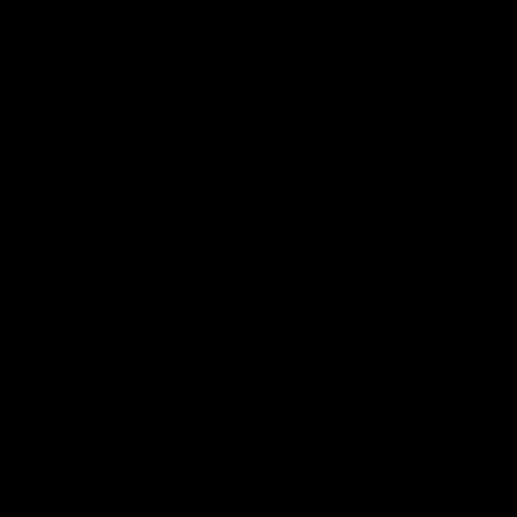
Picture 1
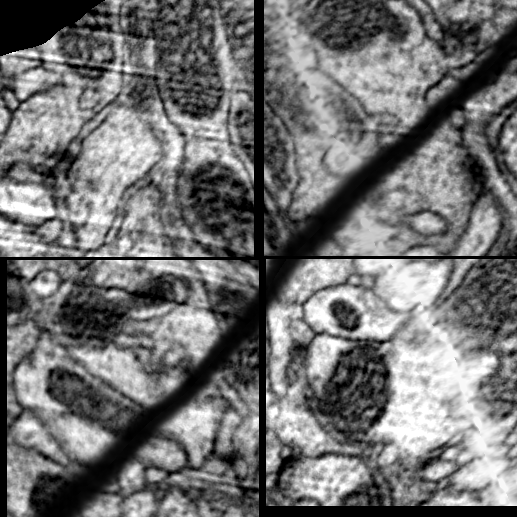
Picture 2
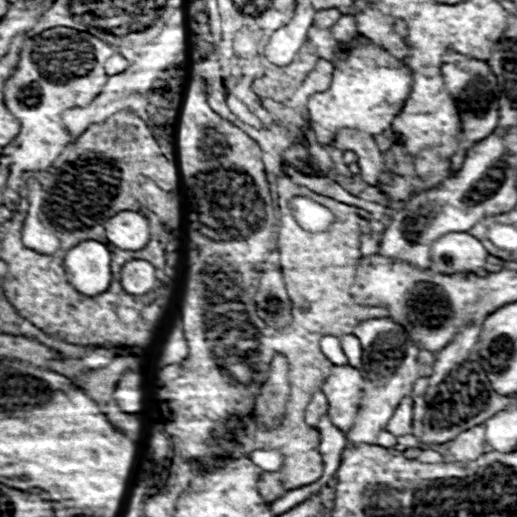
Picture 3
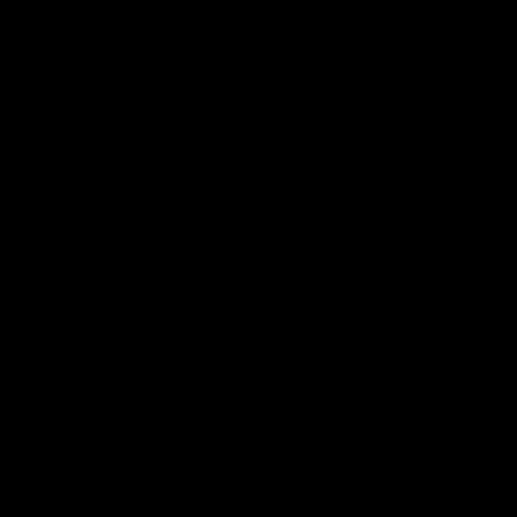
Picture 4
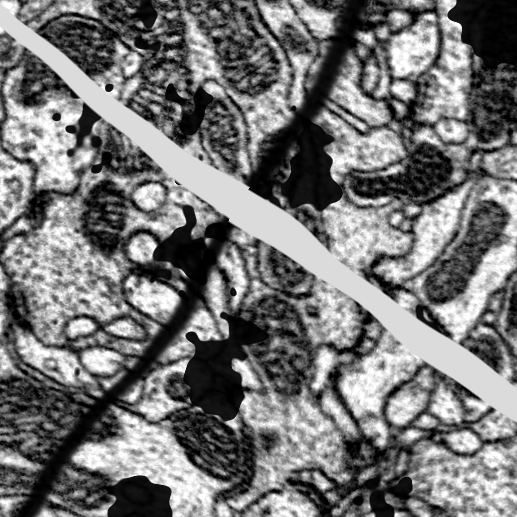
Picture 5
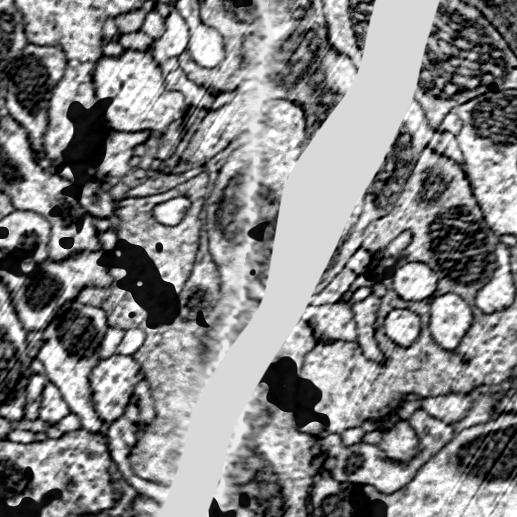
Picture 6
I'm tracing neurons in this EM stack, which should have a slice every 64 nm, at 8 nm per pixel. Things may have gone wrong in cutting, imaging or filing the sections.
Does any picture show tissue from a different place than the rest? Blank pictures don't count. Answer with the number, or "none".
none

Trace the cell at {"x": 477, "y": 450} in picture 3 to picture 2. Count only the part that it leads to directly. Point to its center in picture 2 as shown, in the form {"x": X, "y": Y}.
{"x": 97, "y": 509}

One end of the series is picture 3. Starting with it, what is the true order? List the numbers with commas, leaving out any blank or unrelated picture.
3, 6, 5, 2

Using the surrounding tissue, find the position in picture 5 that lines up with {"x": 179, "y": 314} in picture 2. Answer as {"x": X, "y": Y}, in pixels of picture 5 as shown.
{"x": 350, "y": 214}

